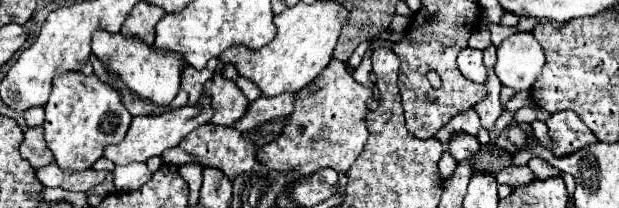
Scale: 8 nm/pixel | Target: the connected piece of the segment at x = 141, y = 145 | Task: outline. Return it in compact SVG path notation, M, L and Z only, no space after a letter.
M208 94L200 96L200 102L196 102L194 106L182 106L176 110L170 110L166 114L146 114L146 116L136 116L128 128L126 138L120 144L112 144L108 148L104 148L104 156L108 160L112 160L114 164L130 164L134 162L146 162L152 156L162 154L168 148L174 148L180 144L180 140L190 134L194 128L198 128L200 124L210 122L214 116L214 108L212 108L212 98Z

